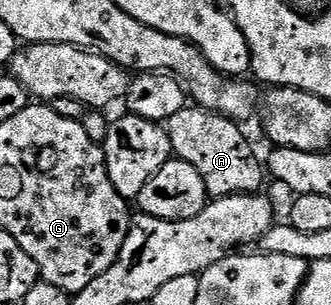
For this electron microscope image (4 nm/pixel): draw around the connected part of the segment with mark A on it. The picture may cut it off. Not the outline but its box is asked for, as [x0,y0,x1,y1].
[167,105,267,200]

